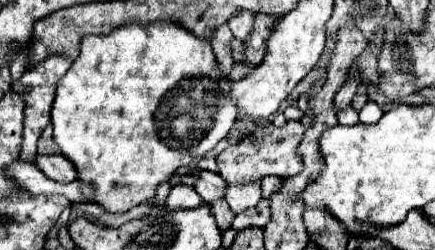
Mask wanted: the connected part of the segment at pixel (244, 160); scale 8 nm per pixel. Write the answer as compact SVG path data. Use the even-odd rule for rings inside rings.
M268 121L258 123L258 129L250 135L246 135L238 145L232 145L224 149L216 161L220 175L226 183L244 183L248 179L262 179L266 175L278 175L278 177L292 177L298 175L304 167L302 157L298 155L298 145L302 141L306 127L300 121L288 121L282 129L274 127Z

